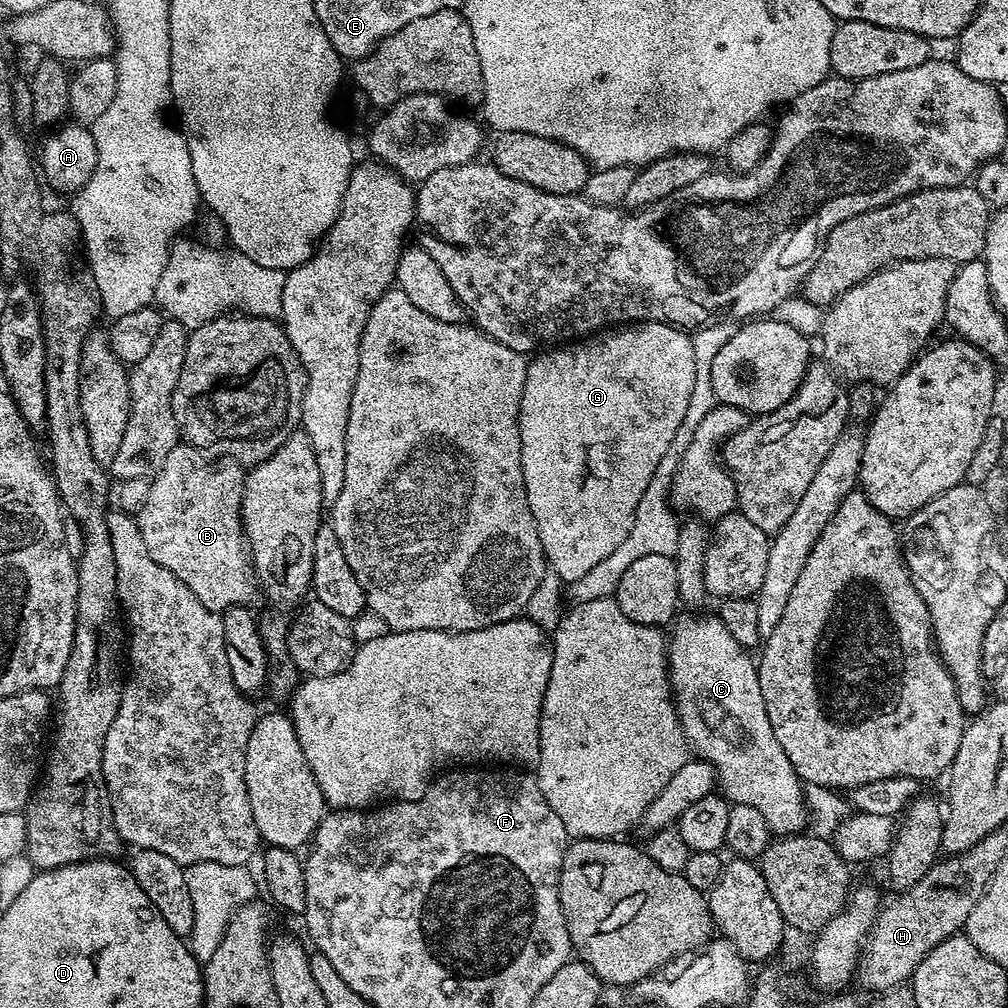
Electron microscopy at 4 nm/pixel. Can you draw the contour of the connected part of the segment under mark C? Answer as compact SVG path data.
M719 615L683 616L675 621L672 636L670 632L667 641L668 683L672 686L676 713L680 715L680 725L691 751L716 769L719 791L732 804L754 806L754 810L766 818L769 833L777 837L803 833L810 824L804 798L805 785L790 758L786 758L786 750L782 750L778 738L774 738L774 726L770 726L770 714L766 714L766 702L758 682L758 664L753 653L734 642L734 634L726 630Z

